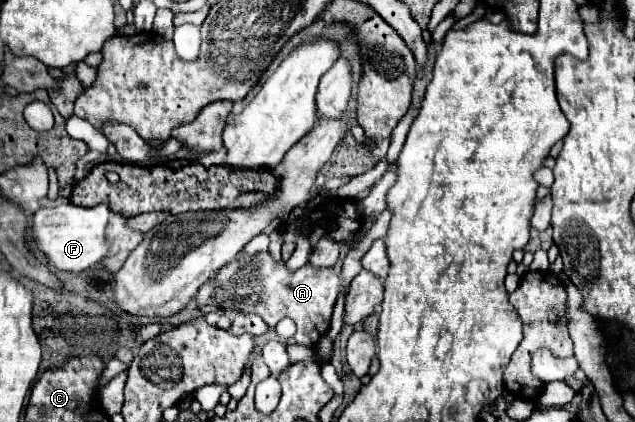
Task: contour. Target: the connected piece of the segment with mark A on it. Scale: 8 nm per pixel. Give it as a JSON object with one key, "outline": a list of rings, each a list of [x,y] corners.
{"outline":[[[267,250],[257,252],[255,256],[241,256],[235,258],[231,264],[223,266],[213,278],[213,302],[221,310],[229,312],[243,312],[243,314],[257,314],[267,322],[271,328],[281,318],[291,318],[299,328],[295,334],[297,344],[315,346],[321,336],[325,336],[333,306],[337,300],[339,290],[339,276],[333,268],[315,268],[313,264],[305,264],[295,272],[289,272],[283,260],[275,260]]]}

